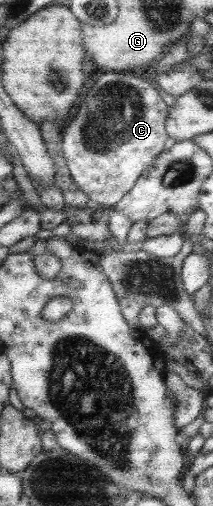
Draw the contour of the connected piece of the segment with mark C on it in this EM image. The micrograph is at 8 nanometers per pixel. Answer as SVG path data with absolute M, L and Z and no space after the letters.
M131 71L106 72L96 82L88 82L76 104L76 114L68 120L68 126L63 126L63 132L59 132L59 152L74 186L88 197L89 202L112 209L142 171L152 165L156 155L164 150L164 140L169 137L164 128L166 115L167 106L159 91L150 81L132 76Z

